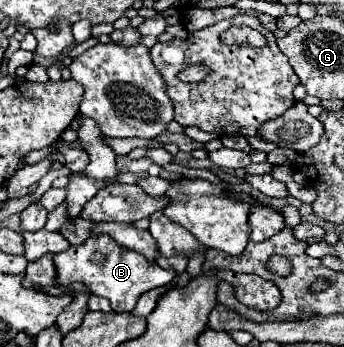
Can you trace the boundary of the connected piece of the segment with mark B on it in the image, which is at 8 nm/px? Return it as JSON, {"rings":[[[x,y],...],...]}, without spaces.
{"rings":[[[92,236],[80,246],[70,246],[54,256],[54,264],[58,270],[58,284],[68,286],[74,282],[84,282],[92,294],[108,298],[116,312],[132,312],[144,292],[166,286],[176,278],[174,268],[164,270],[158,264],[148,264],[140,252],[120,248],[112,236]]]}

